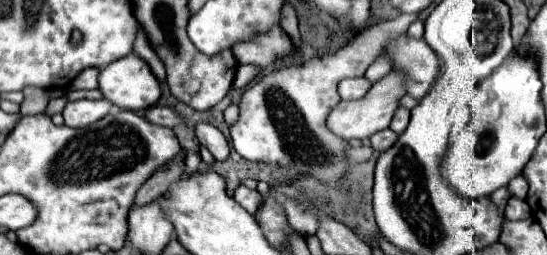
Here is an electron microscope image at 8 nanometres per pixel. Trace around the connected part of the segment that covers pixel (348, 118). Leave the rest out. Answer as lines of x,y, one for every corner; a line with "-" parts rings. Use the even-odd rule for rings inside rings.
392,70
388,76
384,76
380,82
376,82
368,94
360,100
352,100
352,102
340,102
326,118
326,126
332,134
338,134
338,138
342,140
352,140
352,138
358,138
358,140
364,140
364,138
370,138
372,134
380,132
380,130
386,130
390,126
390,120
394,116
394,110
398,108
398,98
406,94
404,90
404,82
402,82
402,76
398,70

